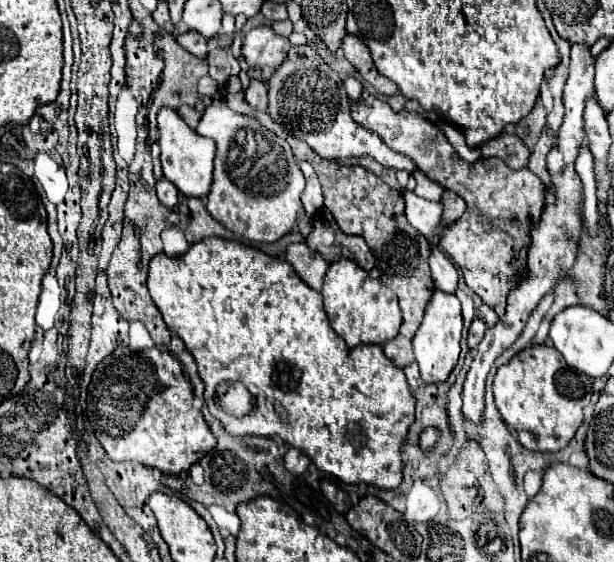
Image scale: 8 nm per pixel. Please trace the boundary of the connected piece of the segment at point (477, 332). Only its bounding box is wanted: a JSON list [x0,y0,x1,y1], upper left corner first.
[468,317,486,349]

